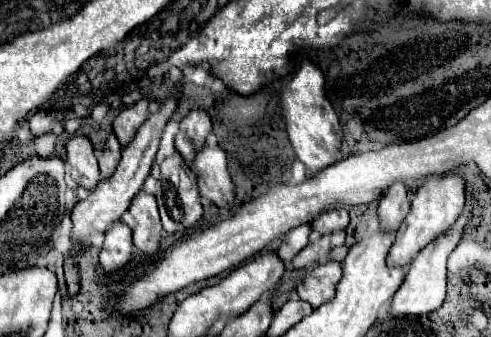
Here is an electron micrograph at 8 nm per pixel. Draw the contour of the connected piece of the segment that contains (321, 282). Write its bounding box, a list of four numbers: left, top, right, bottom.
[296,262,342,308]

